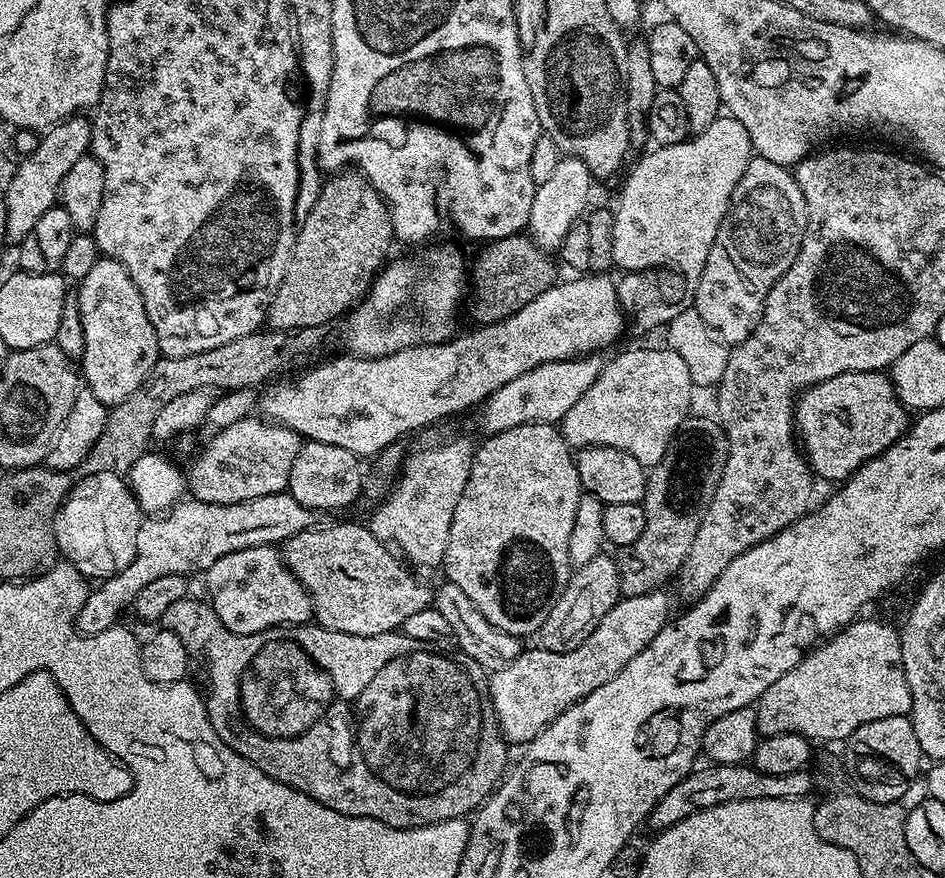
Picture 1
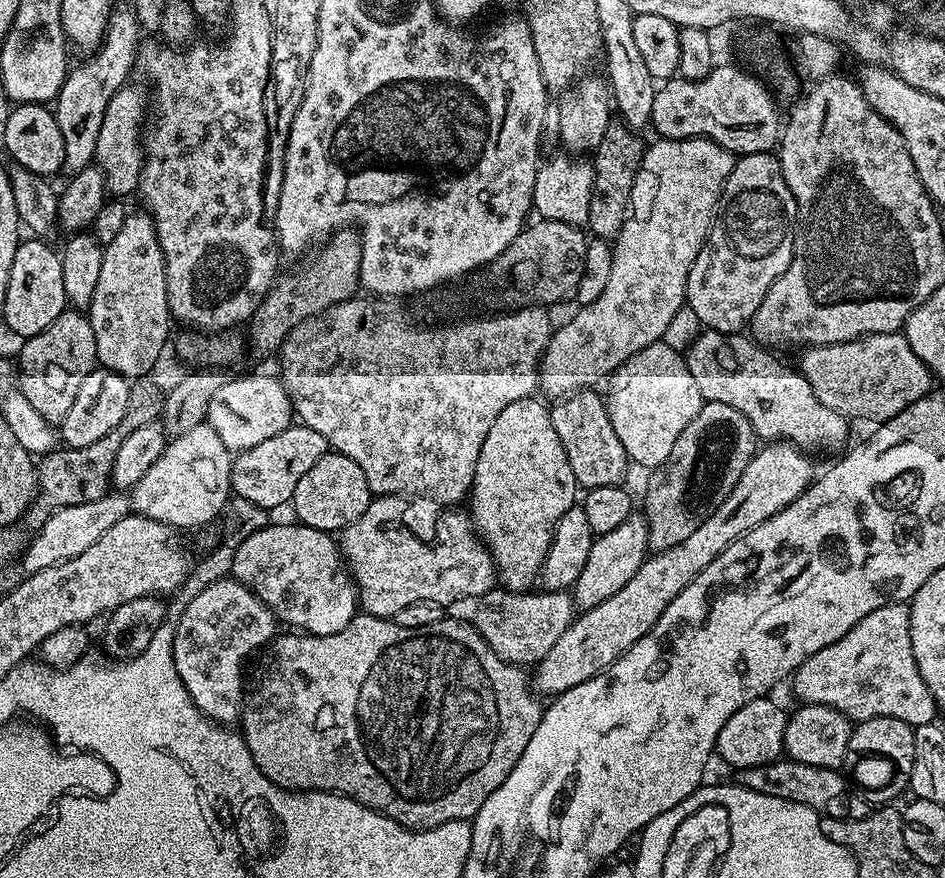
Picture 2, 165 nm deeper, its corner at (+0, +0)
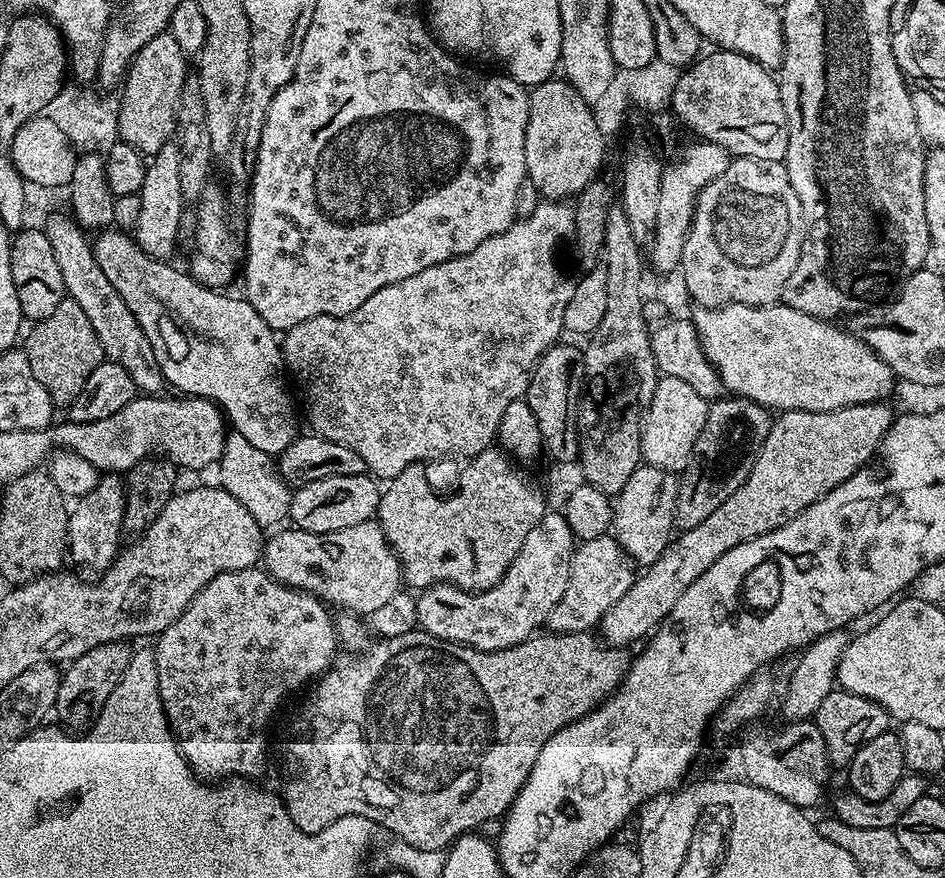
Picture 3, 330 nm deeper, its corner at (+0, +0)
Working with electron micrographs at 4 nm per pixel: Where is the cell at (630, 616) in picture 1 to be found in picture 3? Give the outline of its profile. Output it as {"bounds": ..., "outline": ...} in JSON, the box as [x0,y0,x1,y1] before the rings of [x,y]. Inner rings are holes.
{"bounds":[598,402,894,646],"outline":[[[881,402],[829,412],[780,412],[773,419],[770,434],[746,482],[742,482],[706,522],[685,528],[672,539],[663,554],[633,579],[630,590],[606,610],[598,625],[604,643],[629,646],[635,640],[651,637],[670,610],[674,610],[674,602],[686,594],[690,582],[706,574],[726,550],[734,550],[734,546],[742,546],[742,542],[750,542],[750,538],[778,530],[778,526],[802,514],[819,496],[825,496],[864,467],[880,449],[882,438],[892,425],[894,412],[888,406]]]}

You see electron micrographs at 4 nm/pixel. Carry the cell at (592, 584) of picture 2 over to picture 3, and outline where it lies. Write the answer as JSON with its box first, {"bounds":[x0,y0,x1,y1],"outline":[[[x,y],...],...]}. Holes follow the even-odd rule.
{"bounds":[614,464,680,566],"outline":[[[644,464],[630,474],[630,482],[622,486],[614,500],[614,535],[625,556],[636,566],[654,563],[674,539],[676,503],[680,481],[675,475],[652,464]]]}

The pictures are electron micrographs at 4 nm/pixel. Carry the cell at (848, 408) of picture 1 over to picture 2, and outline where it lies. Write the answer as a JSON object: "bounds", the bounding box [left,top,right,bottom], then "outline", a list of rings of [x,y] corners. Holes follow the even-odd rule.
{"bounds":[686,330,849,453],"outline":[[[711,330],[701,331],[686,351],[698,394],[706,402],[723,402],[725,406],[734,406],[738,414],[746,414],[761,441],[787,442],[813,453],[839,453],[849,443],[849,417],[822,406],[810,382],[795,367],[787,368],[771,355],[775,356],[747,335]]]}

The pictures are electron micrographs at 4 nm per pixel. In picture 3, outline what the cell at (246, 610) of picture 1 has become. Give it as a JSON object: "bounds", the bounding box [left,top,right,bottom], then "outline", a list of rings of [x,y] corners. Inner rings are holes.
{"bounds":[262,518,402,617],"outline":[[[373,518],[366,522],[358,522],[358,526],[346,526],[341,532],[307,532],[295,526],[288,526],[285,532],[277,536],[269,535],[264,545],[262,567],[269,572],[280,584],[291,588],[300,588],[320,597],[325,605],[345,604],[347,611],[359,614],[361,617],[371,617],[372,612],[381,609],[396,592],[402,588],[402,573],[400,560],[396,552],[388,544],[386,534],[382,530],[379,519]]]}

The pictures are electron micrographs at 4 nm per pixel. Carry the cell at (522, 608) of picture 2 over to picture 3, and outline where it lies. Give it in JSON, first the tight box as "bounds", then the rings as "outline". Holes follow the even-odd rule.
{"bounds":[547,535,634,633],"outline":[[[615,535],[599,536],[577,543],[570,562],[570,583],[566,586],[566,594],[562,594],[562,602],[558,602],[558,606],[554,606],[548,615],[547,627],[553,633],[592,632],[606,610],[610,610],[610,606],[614,606],[614,602],[618,602],[618,598],[630,590],[633,579],[634,565],[625,556]]]}

